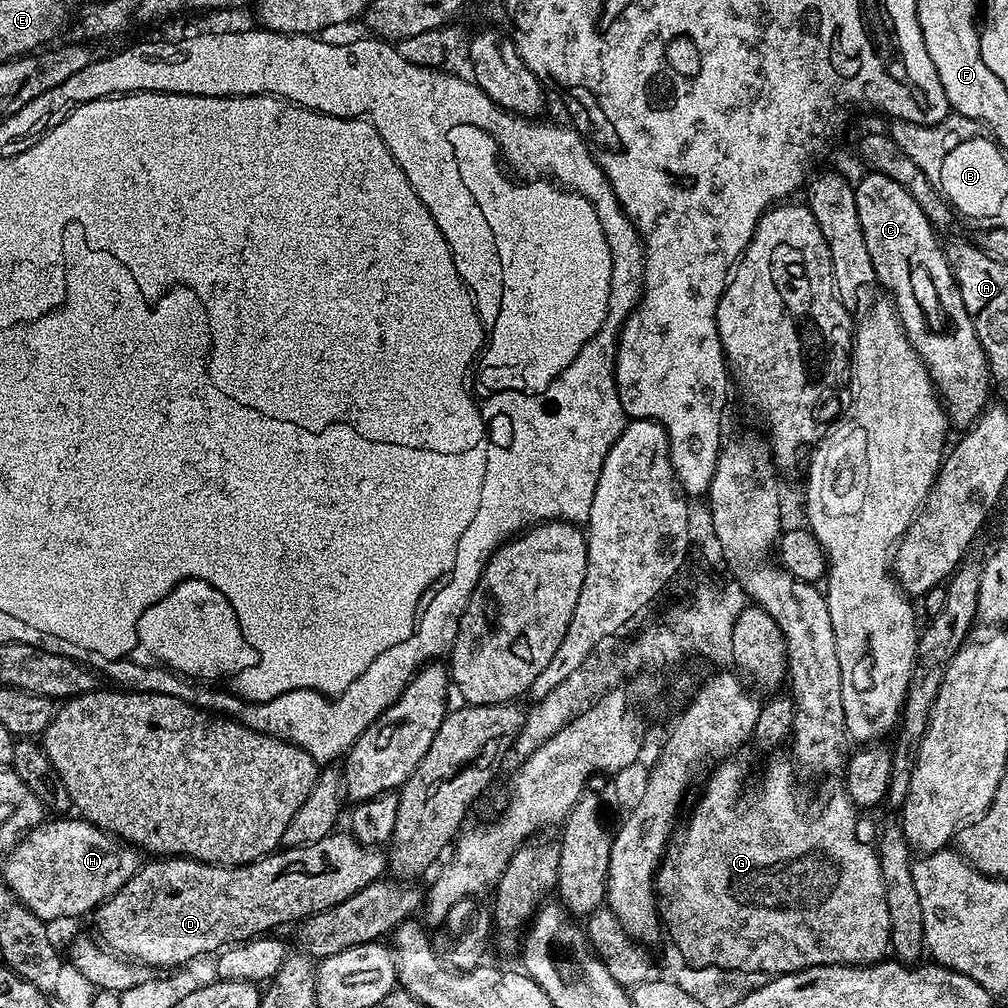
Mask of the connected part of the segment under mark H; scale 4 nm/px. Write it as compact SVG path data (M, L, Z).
M56 818L53 819L56 820L53 824L45 822L37 828L31 828L23 840L18 841L11 852L3 857L2 879L30 911L46 922L64 920L67 916L84 916L88 911L89 915L118 890L122 890L122 886L126 886L128 879L142 864L141 853L111 832L103 832L101 828L83 818L68 819L72 818Z

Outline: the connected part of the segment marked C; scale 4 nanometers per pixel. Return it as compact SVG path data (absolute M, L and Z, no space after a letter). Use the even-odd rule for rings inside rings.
M869 171L867 175L861 178L860 184L857 183L855 185L856 201L858 202L858 222L862 222L862 235L866 238L866 250L870 250L870 262L874 262L874 270L876 271L876 279L879 287L883 291L885 288L889 292L885 293L890 297L892 303L895 304L896 314L900 317L902 326L906 330L906 334L910 338L914 350L922 358L922 362L932 379L932 385L936 387L936 393L940 395L940 402L944 406L944 411L948 414L949 425L953 429L960 428L959 430L967 430L982 415L984 409L989 407L990 399L988 400L988 391L994 387L994 381L988 371L988 359L984 353L984 347L978 342L978 334L974 330L974 322L970 318L968 311L964 308L962 294L960 293L959 286L956 284L956 276L952 273L952 268L948 264L948 253L942 247L942 240L940 244L939 238L936 237L938 235L937 229L927 220L926 214L922 212L921 207L918 206L918 203L915 202L914 198L911 197L911 194L909 194L903 185L894 182L892 178L888 178L884 173Z

